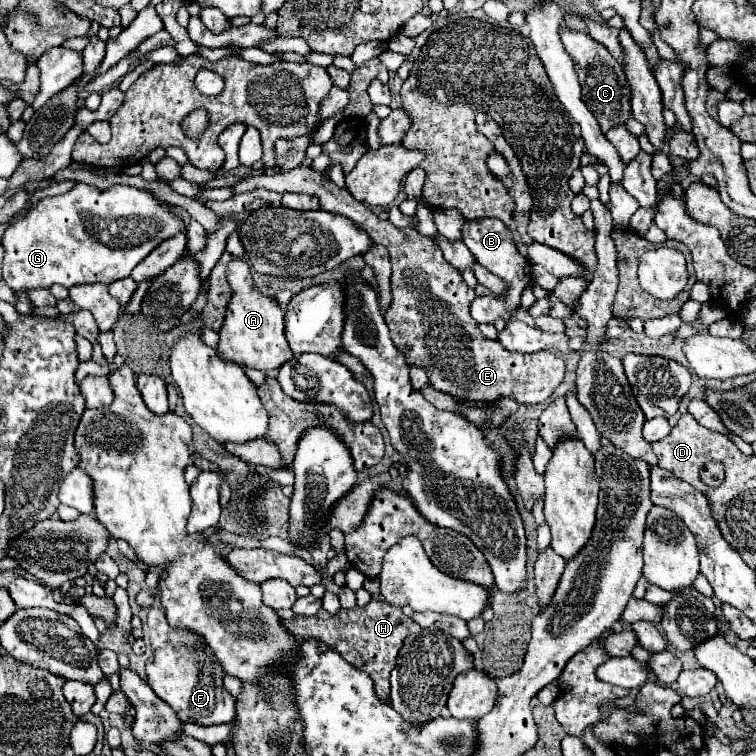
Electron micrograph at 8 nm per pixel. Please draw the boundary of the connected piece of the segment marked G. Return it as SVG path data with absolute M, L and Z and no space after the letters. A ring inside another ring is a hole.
M75 183L75 187L67 193L45 197L35 207L31 207L21 219L11 221L7 231L3 233L3 281L15 291L17 313L31 315L35 305L29 299L29 291L59 283L65 287L81 285L81 283L105 283L111 285L117 279L131 275L131 271L165 239L175 237L179 233L187 233L187 225L181 217L171 211L163 199L147 189L137 189L131 185L111 185L105 191L99 191L95 185Z

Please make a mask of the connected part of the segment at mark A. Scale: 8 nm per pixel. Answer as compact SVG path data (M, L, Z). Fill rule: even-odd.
M233 259L229 263L227 281L233 293L227 303L223 327L219 329L217 355L239 367L251 367L265 373L273 373L293 357L285 337L285 309L281 309L275 297L267 297L255 287L249 267L241 259Z

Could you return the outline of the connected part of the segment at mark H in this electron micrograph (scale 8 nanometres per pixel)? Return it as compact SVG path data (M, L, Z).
M371 601L363 609L361 607L355 607L351 611L341 609L335 617L321 609L313 617L297 615L295 619L283 621L283 623L297 637L303 637L303 639L313 637L313 639L319 639L319 641L327 643L329 647L337 649L345 661L349 661L353 667L365 671L375 681L375 691L385 701L389 699L389 673L395 667L395 657L403 645L403 639L407 635L421 631L421 627L411 617L407 617L399 607L393 607L385 601Z

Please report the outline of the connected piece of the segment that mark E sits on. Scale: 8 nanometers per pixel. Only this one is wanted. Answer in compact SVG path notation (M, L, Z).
M295 167L287 173L275 175L259 173L237 181L231 185L231 189L233 193L251 193L255 189L267 189L275 193L315 193L321 201L321 209L355 221L373 243L385 245L393 267L393 301L385 313L391 339L405 355L409 365L425 369L435 389L455 397L467 397L471 401L513 397L519 403L543 403L563 381L565 361L561 357L549 351L537 351L529 355L507 351L499 341L483 337L483 333L477 329L477 321L469 313L475 291L467 287L461 273L453 265L447 265L443 251L431 237L423 237L411 227L399 229L391 221L379 219L361 201L355 201L347 189L339 189L337 185L323 181L321 173L309 167Z

